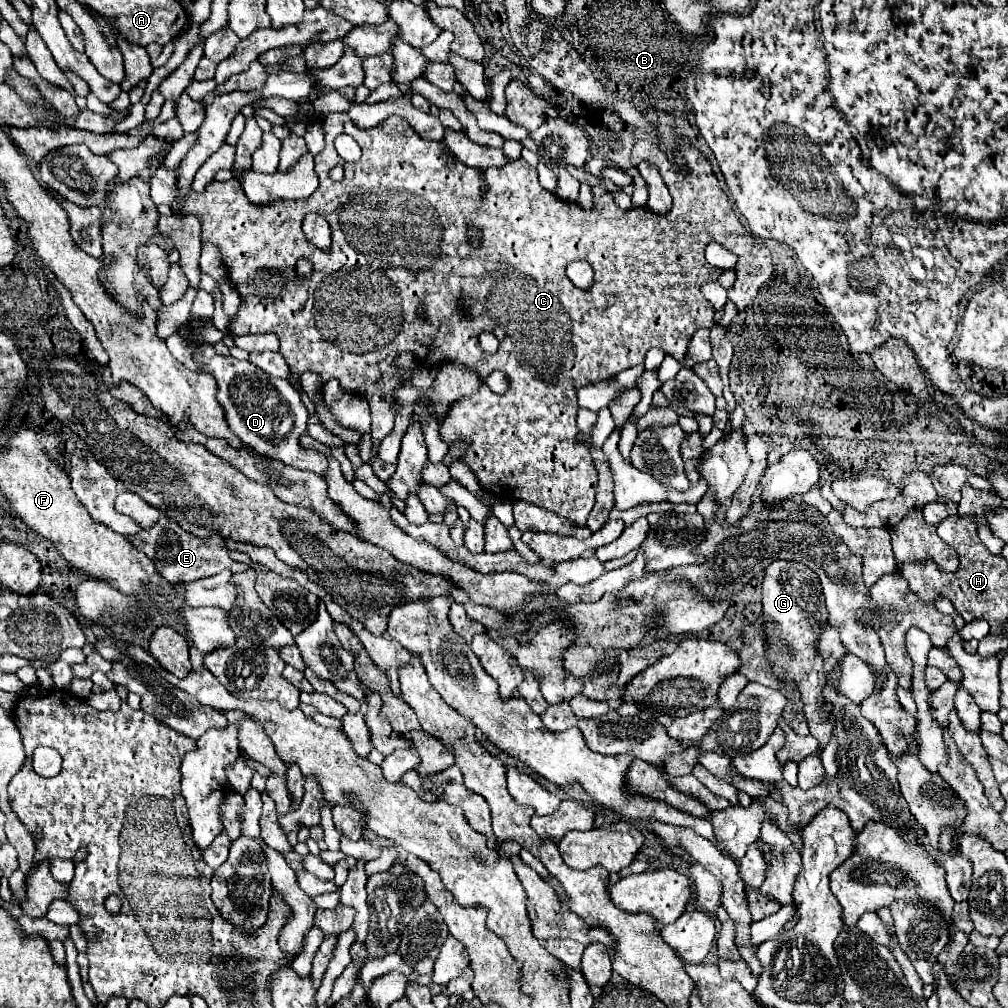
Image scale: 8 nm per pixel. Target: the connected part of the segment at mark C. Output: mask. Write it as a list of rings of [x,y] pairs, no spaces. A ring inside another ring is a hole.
[[[327,113],[325,117],[319,119],[321,125],[323,125],[323,133],[325,133],[325,149],[315,155],[315,169],[317,169],[317,175],[321,179],[319,183],[319,189],[315,191],[311,196],[299,200],[279,200],[269,203],[269,205],[255,205],[251,201],[247,201],[243,189],[239,189],[239,181],[233,177],[229,181],[211,181],[205,189],[205,193],[199,193],[199,195],[193,195],[185,201],[183,205],[183,213],[193,213],[197,211],[199,217],[203,217],[203,241],[211,241],[215,245],[219,245],[221,253],[223,253],[223,263],[229,271],[229,279],[233,283],[233,287],[239,291],[241,295],[241,307],[239,307],[239,313],[237,317],[233,319],[231,327],[233,327],[233,333],[235,335],[249,335],[249,333],[275,333],[279,337],[279,353],[285,357],[287,365],[289,365],[289,373],[297,373],[297,375],[303,375],[305,371],[313,371],[321,377],[321,385],[329,379],[337,379],[341,383],[343,389],[347,391],[357,391],[357,393],[365,393],[365,399],[369,401],[371,405],[371,417],[373,417],[373,427],[371,427],[371,437],[373,437],[373,447],[377,449],[379,447],[379,441],[393,429],[393,403],[385,403],[385,401],[391,401],[391,395],[385,397],[385,387],[397,387],[399,383],[399,373],[395,371],[395,367],[391,365],[393,359],[403,353],[403,351],[413,351],[417,359],[421,359],[421,363],[425,365],[437,365],[441,363],[443,359],[445,361],[453,361],[453,363],[463,363],[471,369],[475,369],[481,377],[481,381],[485,381],[485,377],[489,377],[489,373],[493,371],[503,371],[509,379],[509,389],[507,393],[503,395],[497,395],[493,393],[487,385],[481,387],[475,395],[471,397],[465,397],[461,401],[455,401],[451,405],[451,411],[449,415],[443,419],[441,423],[441,437],[447,445],[453,445],[457,441],[465,441],[469,447],[467,451],[461,455],[461,461],[471,465],[469,469],[475,473],[475,477],[479,479],[479,485],[489,491],[495,499],[501,499],[501,501],[507,501],[507,503],[515,503],[515,501],[521,501],[525,499],[527,503],[533,503],[537,507],[543,507],[551,513],[557,513],[559,517],[565,517],[569,521],[573,521],[575,525],[583,527],[585,521],[587,521],[587,515],[591,513],[593,509],[593,503],[595,503],[595,487],[597,487],[597,471],[595,471],[595,465],[593,465],[593,459],[591,459],[591,453],[585,445],[581,445],[577,441],[577,391],[583,387],[583,385],[589,385],[589,383],[595,383],[595,381],[601,381],[601,379],[609,379],[611,375],[617,375],[633,365],[643,365],[645,361],[645,353],[651,349],[651,347],[661,347],[665,353],[671,353],[677,361],[683,363],[685,359],[685,353],[687,353],[687,345],[693,337],[693,333],[699,329],[699,327],[713,327],[713,307],[709,301],[705,301],[705,297],[701,295],[701,285],[705,281],[715,281],[719,275],[721,275],[721,269],[717,267],[711,267],[707,261],[705,261],[705,245],[709,241],[719,241],[723,247],[727,247],[729,251],[735,251],[739,255],[739,261],[736,264],[736,275],[737,279],[731,289],[727,290],[728,299],[733,301],[737,305],[739,311],[743,311],[751,299],[755,299],[759,287],[769,281],[771,273],[773,273],[773,263],[771,263],[771,251],[767,249],[767,245],[763,241],[759,241],[749,229],[745,229],[745,225],[739,221],[739,217],[735,215],[735,209],[729,201],[729,197],[723,193],[723,189],[719,187],[719,181],[711,169],[711,163],[705,159],[705,155],[693,147],[689,141],[681,139],[675,143],[675,149],[681,153],[685,165],[675,165],[667,159],[667,153],[657,145],[657,141],[653,139],[637,139],[635,145],[633,145],[633,151],[631,151],[631,161],[635,165],[639,165],[641,161],[653,161],[659,172],[663,177],[667,188],[669,189],[673,198],[673,206],[669,213],[665,215],[657,215],[653,213],[651,209],[627,209],[623,211],[615,201],[613,201],[613,193],[609,189],[595,189],[595,205],[593,209],[581,209],[579,205],[575,203],[569,203],[569,201],[563,201],[555,195],[551,195],[549,191],[545,191],[541,185],[539,185],[539,179],[537,179],[537,169],[529,167],[525,159],[515,159],[511,163],[507,163],[505,167],[501,169],[485,169],[483,171],[483,179],[479,175],[479,169],[477,167],[467,167],[463,165],[461,161],[455,161],[455,169],[449,169],[449,163],[445,161],[443,157],[443,149],[441,149],[441,143],[439,141],[429,141],[429,139],[421,139],[413,129],[411,125],[407,125],[407,121],[403,121],[401,117],[389,117],[385,121],[381,121],[377,127],[371,127],[371,129],[359,129],[355,123],[349,117],[347,113]],[[341,133],[349,133],[351,137],[357,139],[363,155],[357,163],[347,163],[343,161],[335,147],[333,147],[333,139]],[[335,165],[343,165],[345,169],[345,177],[343,181],[331,181],[329,179],[329,171],[335,167]],[[307,213],[319,213],[321,217],[325,217],[325,221],[331,225],[331,231],[333,231],[333,245],[329,251],[321,251],[317,247],[313,247],[309,241],[305,241],[303,237],[303,231],[301,231],[301,223],[305,219]],[[471,223],[471,225],[477,225],[477,227],[483,227],[483,245],[479,249],[473,249],[467,241],[465,241],[465,225]],[[299,259],[307,259],[311,261],[315,267],[311,271],[311,277],[299,277],[297,271],[295,271],[295,263]],[[571,261],[589,261],[593,265],[593,271],[595,271],[595,283],[589,291],[581,291],[579,287],[575,287],[567,275],[565,275],[565,265],[571,263]],[[511,273],[521,273],[525,277],[531,277],[531,281],[507,281],[507,275]],[[417,309],[425,309],[425,319],[419,319],[415,315]],[[481,331],[493,331],[497,335],[497,339],[501,341],[499,343],[499,349],[497,353],[489,355],[481,349],[479,345],[479,333]]]

